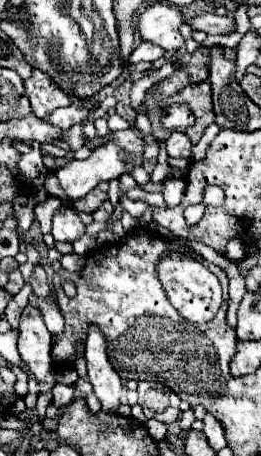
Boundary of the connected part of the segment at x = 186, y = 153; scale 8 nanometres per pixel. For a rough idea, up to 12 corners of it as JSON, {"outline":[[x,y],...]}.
{"outline":[[174,131],[166,141],[168,157],[190,157],[190,139]]}

